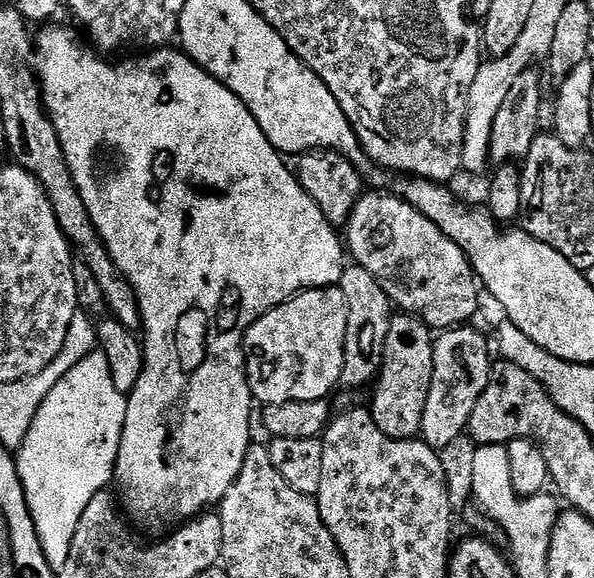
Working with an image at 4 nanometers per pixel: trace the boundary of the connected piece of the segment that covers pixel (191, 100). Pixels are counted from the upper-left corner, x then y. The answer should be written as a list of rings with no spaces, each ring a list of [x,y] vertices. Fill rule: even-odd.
[[[46,30],[42,34],[40,50],[41,53],[42,50],[46,53],[42,70],[40,66],[42,101],[60,136],[72,180],[84,200],[84,206],[92,216],[92,224],[102,237],[102,243],[106,245],[110,258],[117,264],[123,278],[134,287],[134,294],[138,297],[139,309],[143,314],[144,327],[146,326],[146,366],[142,369],[136,388],[130,391],[126,399],[122,444],[118,462],[114,465],[114,477],[117,486],[119,485],[117,493],[124,503],[125,513],[131,523],[139,522],[142,526],[150,525],[154,530],[169,531],[221,503],[228,488],[232,488],[232,484],[240,476],[240,468],[252,445],[250,417],[254,414],[256,403],[250,393],[250,382],[246,378],[246,330],[254,322],[259,322],[269,310],[284,304],[295,294],[301,294],[304,290],[320,290],[324,286],[339,285],[344,269],[344,242],[336,227],[326,219],[324,212],[320,212],[316,200],[312,200],[312,196],[304,192],[295,171],[286,167],[287,159],[270,143],[256,116],[252,116],[240,96],[232,93],[207,70],[200,68],[181,49],[159,48],[141,56],[134,56],[138,58],[131,62],[118,62],[113,66],[112,63],[97,58],[102,56],[93,49],[82,50],[81,44],[74,42],[72,31]]]

